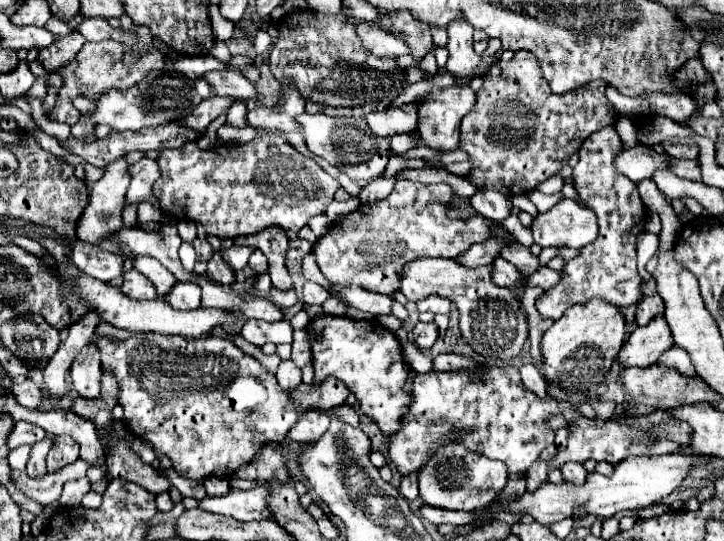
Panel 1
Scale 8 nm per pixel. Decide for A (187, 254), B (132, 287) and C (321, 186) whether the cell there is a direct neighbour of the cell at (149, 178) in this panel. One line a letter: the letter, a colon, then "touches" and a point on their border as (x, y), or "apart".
A: apart
B: apart
C: touches (156, 179)

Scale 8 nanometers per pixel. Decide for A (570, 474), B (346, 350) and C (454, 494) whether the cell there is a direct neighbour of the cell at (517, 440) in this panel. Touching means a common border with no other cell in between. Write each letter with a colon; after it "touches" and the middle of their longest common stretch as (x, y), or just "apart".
A: apart
B: touches (402, 415)
C: touches (485, 455)

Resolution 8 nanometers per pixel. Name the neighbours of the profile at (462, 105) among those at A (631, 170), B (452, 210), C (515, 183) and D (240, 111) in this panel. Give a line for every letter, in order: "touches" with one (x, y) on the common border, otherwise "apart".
A: apart
B: apart
C: touches (463, 116)
D: apart

